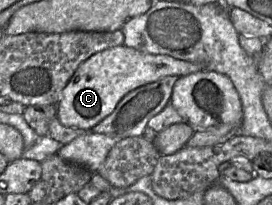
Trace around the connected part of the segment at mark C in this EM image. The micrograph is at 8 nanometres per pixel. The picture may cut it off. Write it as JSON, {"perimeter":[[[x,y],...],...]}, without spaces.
{"perimeter":[[[120,45],[98,52],[82,62],[61,93],[57,104],[57,118],[66,127],[91,130],[95,125],[110,115],[121,99],[132,90],[157,81],[166,76],[182,77],[206,70],[204,66],[179,60],[168,55],[154,55]]]}

